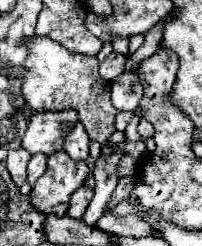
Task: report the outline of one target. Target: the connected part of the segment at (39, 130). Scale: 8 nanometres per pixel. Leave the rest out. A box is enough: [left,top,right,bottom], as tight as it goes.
[21,112,75,156]

